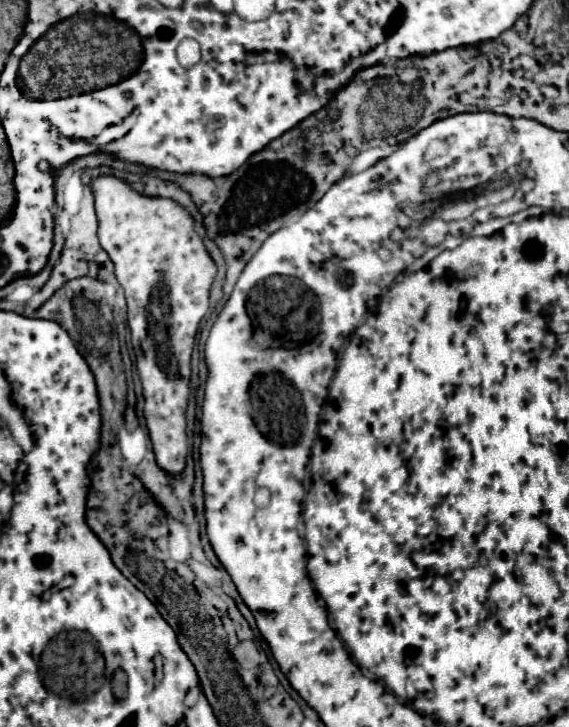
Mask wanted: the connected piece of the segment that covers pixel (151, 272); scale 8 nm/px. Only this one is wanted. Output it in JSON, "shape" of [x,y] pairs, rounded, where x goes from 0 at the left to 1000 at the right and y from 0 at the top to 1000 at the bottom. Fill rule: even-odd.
{"shape":[[[172,239],[169,245],[162,245],[158,259],[169,281],[176,338],[190,347],[193,358],[200,360],[204,382],[221,402],[232,479],[239,487],[239,506],[257,547],[253,575],[264,591],[274,638],[281,638],[288,649],[302,649],[302,655],[313,655],[327,644],[330,630],[327,558],[334,547],[334,517],[337,517],[334,490],[348,446],[369,421],[366,407],[383,369],[341,314],[337,294],[309,275],[281,270],[253,270],[243,261],[236,261],[221,248],[197,239]]]}

